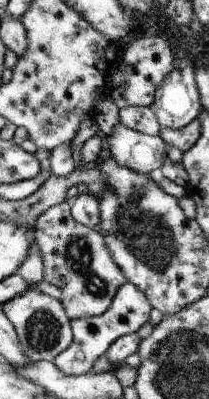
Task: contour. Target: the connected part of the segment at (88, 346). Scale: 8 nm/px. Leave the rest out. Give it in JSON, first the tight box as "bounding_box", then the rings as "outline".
{"bounding_box":[52,282,152,376],"outline":[[[126,282],[114,298],[110,309],[100,317],[79,318],[73,322],[74,342],[68,349],[54,358],[52,364],[68,376],[85,375],[92,372],[95,361],[111,347],[111,344],[124,335],[137,333],[150,320],[152,307],[147,296],[132,283]]]}

